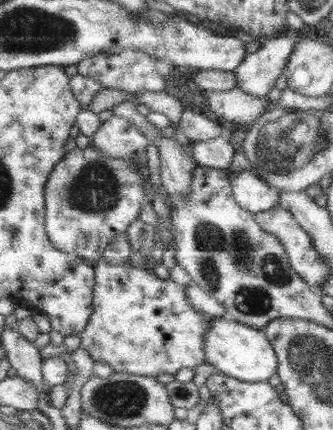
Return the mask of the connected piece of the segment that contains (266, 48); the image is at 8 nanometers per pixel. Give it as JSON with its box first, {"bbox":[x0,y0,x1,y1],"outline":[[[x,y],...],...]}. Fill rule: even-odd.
{"bbox":[232,33,298,97],"outline":[[[289,33],[261,43],[258,50],[250,53],[244,63],[232,71],[240,80],[238,88],[258,97],[266,97],[274,89],[274,82],[286,72],[298,41],[293,33]]]}

